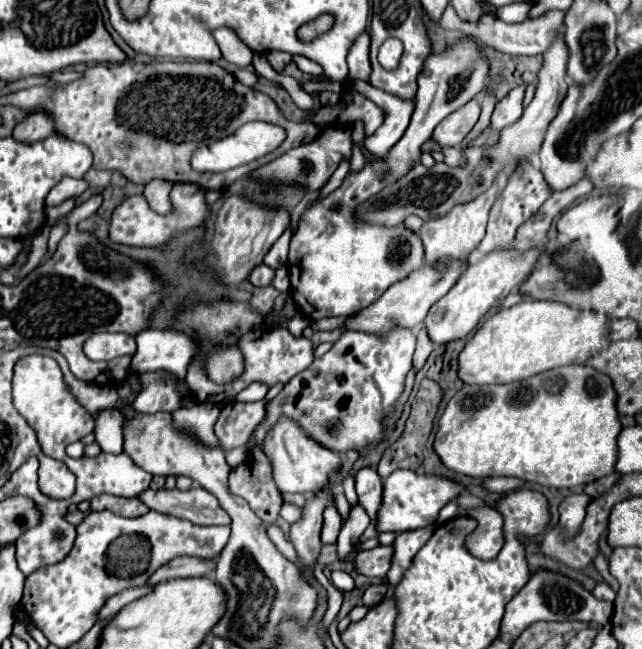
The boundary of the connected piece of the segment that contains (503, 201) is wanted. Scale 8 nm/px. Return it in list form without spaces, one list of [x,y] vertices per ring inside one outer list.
[[[532,160],[532,164],[524,164],[524,168],[520,168],[520,172],[508,182],[508,186],[500,192],[496,204],[492,206],[490,220],[488,220],[488,232],[486,232],[484,240],[478,246],[478,252],[482,256],[486,256],[486,254],[490,254],[494,250],[512,250],[514,248],[516,230],[540,210],[540,206],[544,204],[544,200],[550,194],[552,192],[548,188],[546,180],[542,178],[542,172],[538,168],[538,162]]]

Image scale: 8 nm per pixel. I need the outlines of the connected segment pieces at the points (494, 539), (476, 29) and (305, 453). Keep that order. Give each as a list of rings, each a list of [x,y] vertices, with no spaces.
[[[478,508],[472,510],[472,516],[476,518],[478,528],[466,540],[468,550],[472,550],[474,556],[484,560],[494,558],[502,548],[502,514],[494,508]]]
[[[448,6],[442,14],[440,24],[446,30],[464,30],[468,34],[474,34],[488,46],[506,54],[534,56],[544,54],[550,48],[550,32],[544,32],[544,28],[534,30],[534,20],[526,20],[522,24],[506,24],[484,14],[478,24],[468,24],[456,16],[452,6]]]
[[[282,420],[270,434],[264,444],[268,456],[272,456],[272,468],[276,476],[276,484],[282,492],[292,494],[304,494],[306,498],[318,496],[322,490],[326,490],[332,474],[336,474],[342,468],[342,458],[336,452],[328,452],[328,448],[320,448],[320,444],[312,444],[300,428],[292,424],[292,420]]]

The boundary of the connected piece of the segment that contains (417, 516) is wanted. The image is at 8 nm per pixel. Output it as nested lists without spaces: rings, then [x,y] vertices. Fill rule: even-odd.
[[[396,470],[384,482],[382,508],[376,518],[380,532],[406,532],[424,526],[434,526],[440,510],[458,498],[464,492],[464,486],[436,474],[418,474],[414,470]]]

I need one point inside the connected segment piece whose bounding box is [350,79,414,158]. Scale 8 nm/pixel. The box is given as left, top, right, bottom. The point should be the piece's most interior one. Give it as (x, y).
(398, 112)

